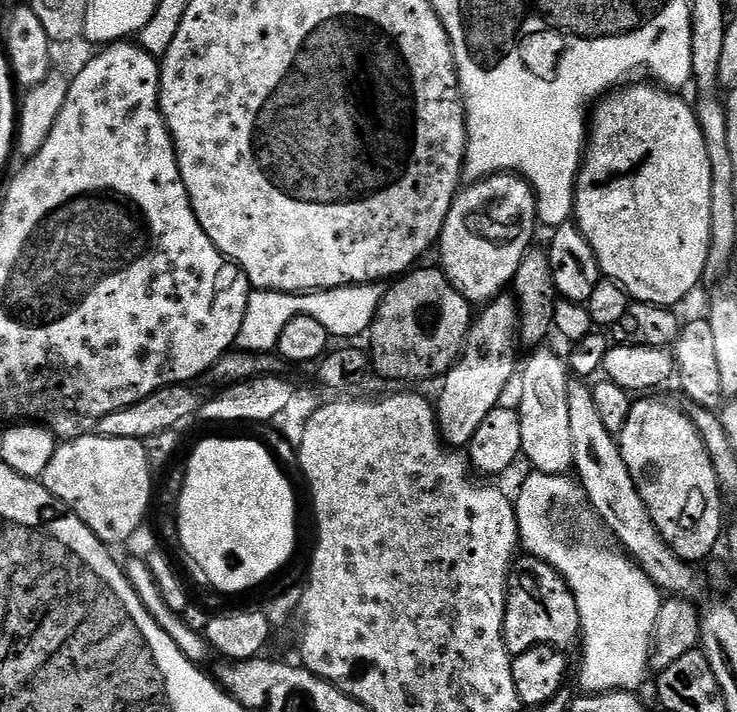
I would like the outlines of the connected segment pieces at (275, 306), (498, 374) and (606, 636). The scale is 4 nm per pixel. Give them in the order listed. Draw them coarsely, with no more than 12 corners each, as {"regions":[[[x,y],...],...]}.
{"regions":[[[379,283],[249,291],[235,347],[268,354],[299,316],[348,342],[371,329]],[[488,301],[434,404],[449,448],[467,449],[518,372],[520,311]],[[579,480],[514,496],[527,555],[578,602],[579,691],[636,692],[662,593]]]}

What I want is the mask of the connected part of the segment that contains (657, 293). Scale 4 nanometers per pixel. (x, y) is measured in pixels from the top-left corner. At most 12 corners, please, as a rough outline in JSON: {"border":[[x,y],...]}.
{"border":[[655,83],[591,109],[574,223],[633,301],[706,276],[710,157]]}

